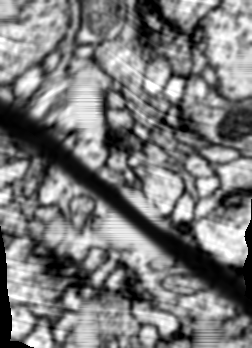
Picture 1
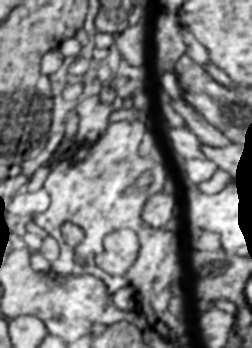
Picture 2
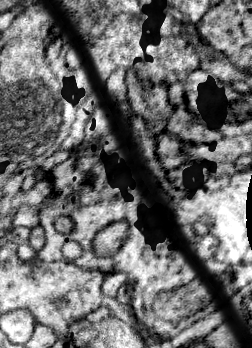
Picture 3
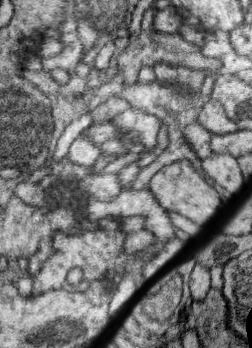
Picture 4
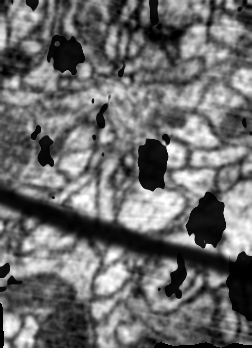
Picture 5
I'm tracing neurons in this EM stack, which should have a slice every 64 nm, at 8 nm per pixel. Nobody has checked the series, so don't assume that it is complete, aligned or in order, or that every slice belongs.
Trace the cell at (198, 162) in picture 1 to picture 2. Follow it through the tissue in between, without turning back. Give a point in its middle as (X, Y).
(187, 144)

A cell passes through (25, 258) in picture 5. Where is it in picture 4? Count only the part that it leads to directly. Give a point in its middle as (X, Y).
(56, 324)

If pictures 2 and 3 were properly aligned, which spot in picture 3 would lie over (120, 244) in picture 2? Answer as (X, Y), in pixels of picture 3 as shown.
(116, 232)

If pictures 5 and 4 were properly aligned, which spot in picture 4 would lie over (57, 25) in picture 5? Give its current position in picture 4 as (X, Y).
(75, 13)

